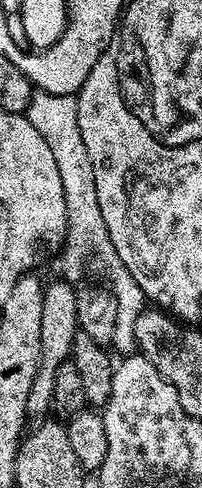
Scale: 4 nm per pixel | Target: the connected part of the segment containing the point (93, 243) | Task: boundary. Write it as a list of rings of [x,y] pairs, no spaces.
[[[41,90],[35,91],[30,97],[30,104],[24,115],[27,124],[41,134],[44,142],[48,142],[50,156],[56,158],[56,170],[60,170],[58,181],[62,187],[61,207],[66,210],[64,214],[66,238],[60,249],[63,272],[61,275],[67,281],[74,282],[90,263],[94,263],[95,270],[103,272],[110,279],[108,287],[116,298],[119,321],[124,323],[125,331],[132,334],[136,330],[136,318],[144,310],[144,297],[140,286],[132,278],[130,269],[120,262],[110,241],[108,230],[104,226],[104,214],[98,212],[96,198],[98,179],[92,174],[92,161],[88,159],[84,138],[80,138],[77,95],[65,96]]]

